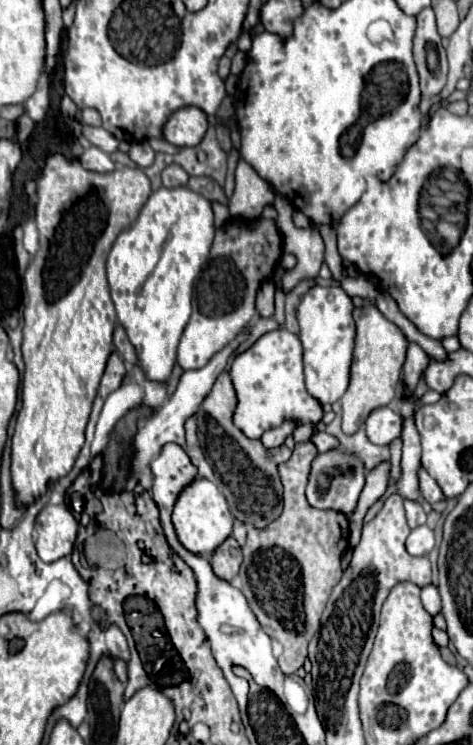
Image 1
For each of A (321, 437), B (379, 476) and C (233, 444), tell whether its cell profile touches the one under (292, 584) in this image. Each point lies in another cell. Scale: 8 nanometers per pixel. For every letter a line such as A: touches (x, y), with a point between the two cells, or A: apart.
A: touches (314, 446)
B: touches (349, 531)
C: touches (282, 495)

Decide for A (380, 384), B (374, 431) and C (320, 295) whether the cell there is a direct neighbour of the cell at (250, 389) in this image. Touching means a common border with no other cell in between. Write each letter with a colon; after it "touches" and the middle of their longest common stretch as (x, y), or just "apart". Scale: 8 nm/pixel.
A: apart
B: apart
C: touches (304, 374)

